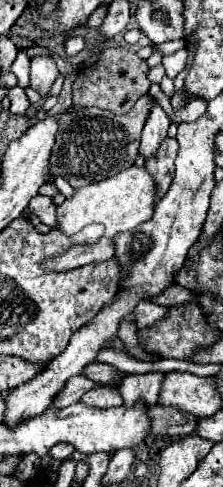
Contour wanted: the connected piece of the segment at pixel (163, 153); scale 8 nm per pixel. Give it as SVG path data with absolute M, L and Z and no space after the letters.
M165 138L157 150L155 156L151 156L149 160L145 160L145 168L149 170L149 174L155 180L157 186L157 198L155 202L159 202L173 180L173 172L175 172L175 158L177 158L177 140L175 138Z

